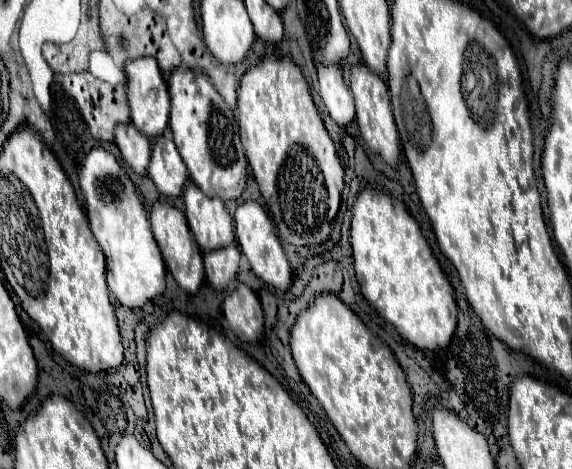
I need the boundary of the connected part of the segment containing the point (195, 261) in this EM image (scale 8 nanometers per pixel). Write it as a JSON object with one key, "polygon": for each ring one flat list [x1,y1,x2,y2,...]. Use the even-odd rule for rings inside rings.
{"polygon":[[155,202,151,208,151,230,153,230,153,236,159,244,159,250,163,254,165,266,173,274,179,288,189,292,189,294,195,294,199,290,203,278,205,278,205,272,203,272,201,250,199,250,199,246,197,246,197,242,189,230,185,214,167,202]]}

